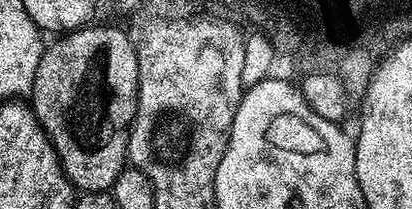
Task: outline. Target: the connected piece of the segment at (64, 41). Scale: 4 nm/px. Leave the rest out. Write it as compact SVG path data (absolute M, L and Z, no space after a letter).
M84 26L60 35L55 45L44 47L43 56L35 65L35 77L29 85L29 107L34 112L35 117L39 119L39 124L45 130L45 134L51 140L55 148L57 158L63 167L63 173L67 175L67 181L71 183L72 189L80 193L85 192L107 192L114 186L118 175L121 174L125 165L128 163L127 158L127 139L131 133L131 124L135 120L135 111L137 110L137 98L139 97L139 67L137 66L137 54L135 53L134 39L129 35L126 36L119 28L91 28Z

